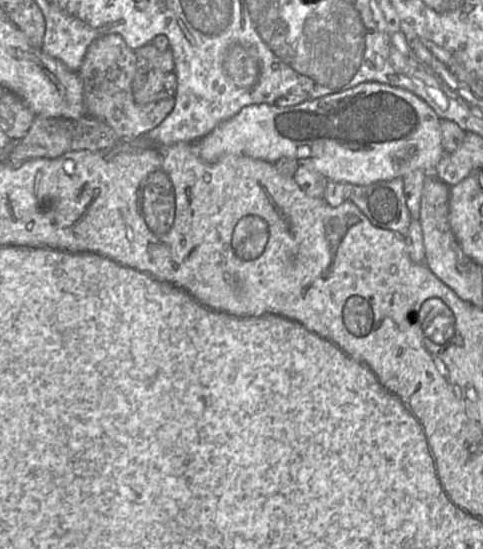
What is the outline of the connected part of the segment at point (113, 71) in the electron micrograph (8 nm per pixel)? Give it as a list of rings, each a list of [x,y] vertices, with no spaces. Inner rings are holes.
[[[118,34],[97,38],[88,47],[78,75],[83,83],[86,115],[97,118],[110,126],[120,139],[135,139],[158,126],[173,110],[175,93],[162,90],[144,105],[135,102],[132,82],[137,70],[135,50]]]

